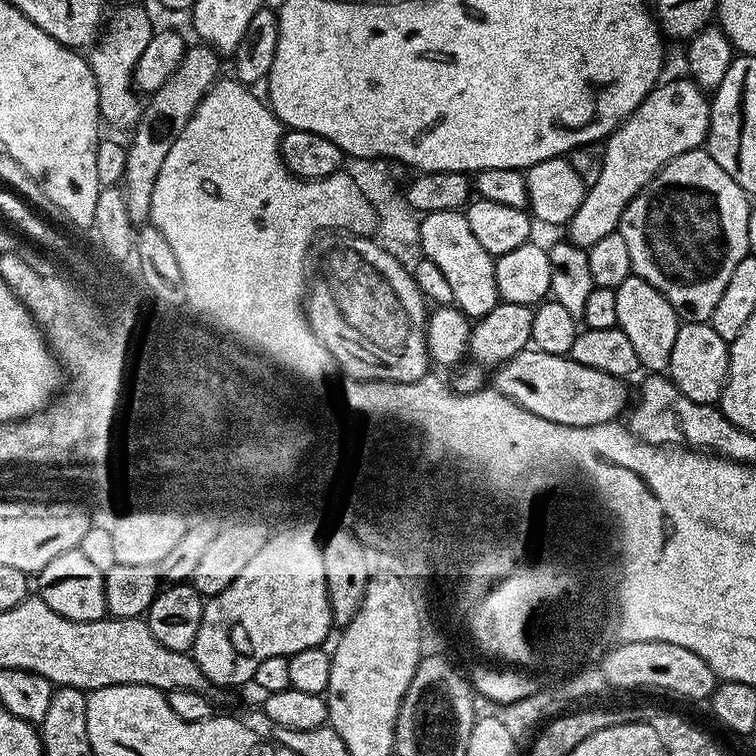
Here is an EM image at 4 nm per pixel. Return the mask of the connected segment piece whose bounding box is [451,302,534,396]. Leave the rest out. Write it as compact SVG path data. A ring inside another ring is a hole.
M501 302L490 310L481 320L471 325L468 334L467 362L461 363L455 369L456 377L453 378L451 387L457 393L468 396L476 392L484 384L484 372L491 373L500 367L514 354L524 351L532 342L530 329L534 327L534 308L531 304L519 304L518 302Z

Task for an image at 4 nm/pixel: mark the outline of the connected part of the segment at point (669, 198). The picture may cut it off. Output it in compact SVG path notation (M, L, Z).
M697 150L682 154L678 158L674 158L669 164L664 165L659 174L630 202L630 206L626 206L626 210L620 219L618 231L622 234L628 253L630 253L630 266L633 273L638 278L650 282L650 286L654 286L654 290L658 290L658 294L662 294L662 298L666 298L666 302L670 302L670 306L674 306L676 315L680 317L683 323L707 324L711 321L714 314L714 306L718 306L718 298L722 298L722 294L726 290L726 286L730 282L730 277L733 276L738 262L742 262L742 258L749 256L748 213L750 205L748 205L748 200L750 200L749 193L744 192L738 186L738 182L734 182L734 178L730 178L730 174L726 174L726 170L722 170L722 166L718 166L718 162L714 162L714 158L710 153L706 150Z

